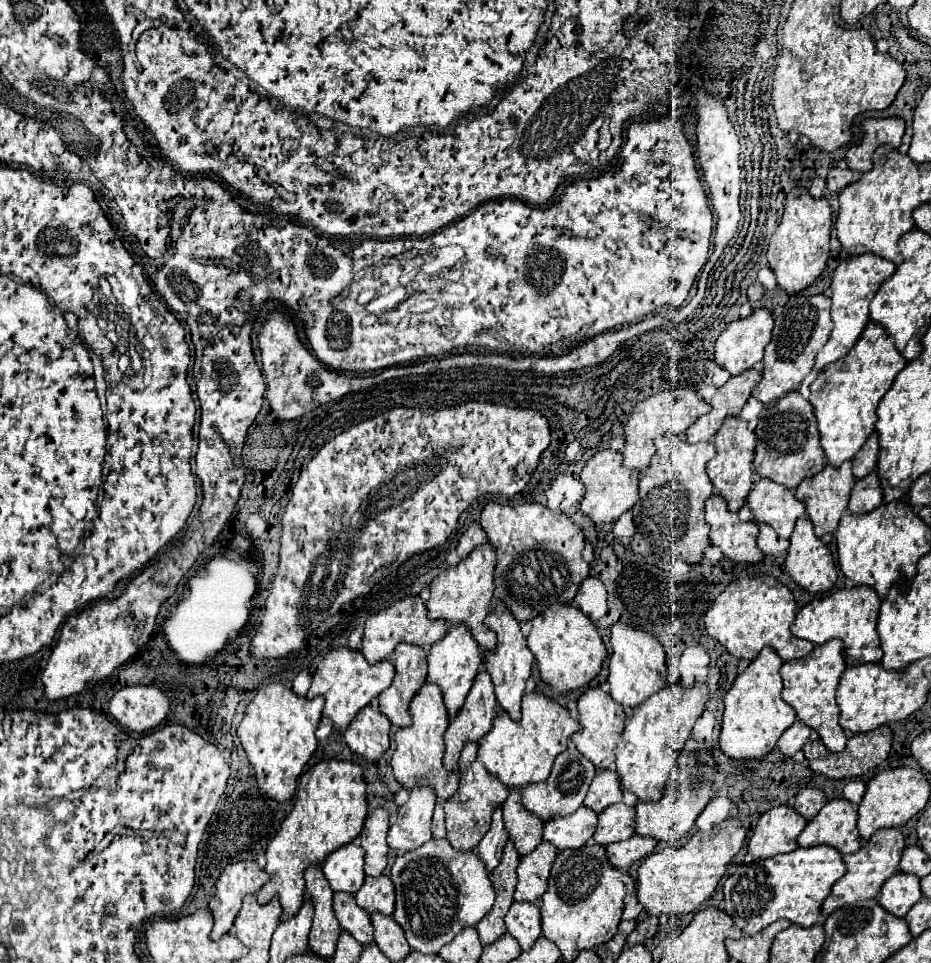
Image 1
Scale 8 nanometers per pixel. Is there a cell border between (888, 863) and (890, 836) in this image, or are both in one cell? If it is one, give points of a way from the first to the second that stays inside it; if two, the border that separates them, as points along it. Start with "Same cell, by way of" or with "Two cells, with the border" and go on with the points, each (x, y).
Same cell, by way of (886, 860)

